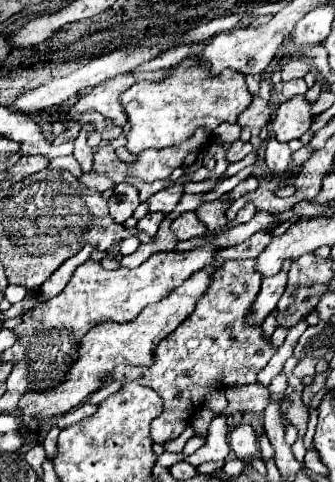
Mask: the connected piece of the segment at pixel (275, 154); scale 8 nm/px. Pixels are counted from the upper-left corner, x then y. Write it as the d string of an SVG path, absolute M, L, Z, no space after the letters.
M270 139L266 143L264 163L266 163L270 175L286 177L290 173L290 161L292 161L292 151L286 143L278 143L276 139Z

